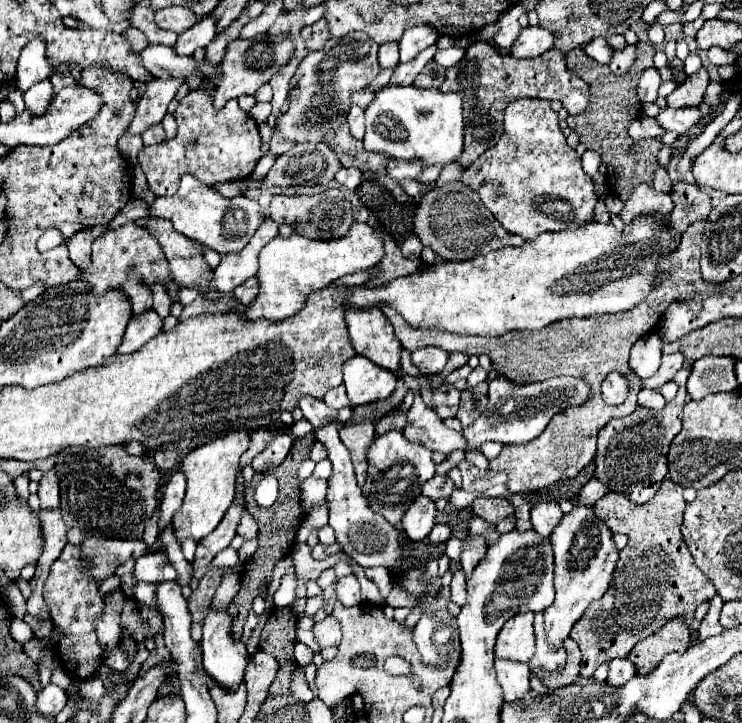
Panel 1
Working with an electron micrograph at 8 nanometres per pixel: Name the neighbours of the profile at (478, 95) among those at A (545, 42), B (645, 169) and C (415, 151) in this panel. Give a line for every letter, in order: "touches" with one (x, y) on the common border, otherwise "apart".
A: touches (528, 57)
B: touches (583, 80)
C: touches (454, 93)

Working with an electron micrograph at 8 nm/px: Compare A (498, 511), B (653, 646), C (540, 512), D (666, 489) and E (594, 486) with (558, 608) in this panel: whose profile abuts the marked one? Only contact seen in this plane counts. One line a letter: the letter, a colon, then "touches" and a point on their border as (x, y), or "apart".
A: apart
B: apart
C: touches (556, 525)
D: touches (597, 599)
E: touches (583, 504)

